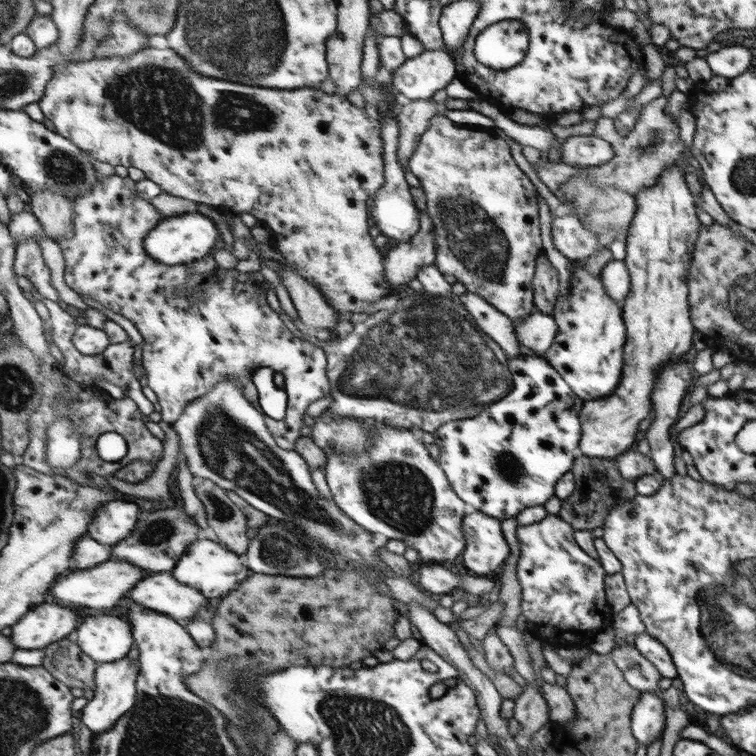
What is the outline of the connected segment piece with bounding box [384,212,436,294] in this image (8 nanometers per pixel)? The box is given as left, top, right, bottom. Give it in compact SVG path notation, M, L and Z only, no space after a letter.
M426 212L420 213L420 224L420 229L414 238L410 238L410 241L391 241L390 246L385 249L384 266L387 268L387 278L393 287L393 294L397 294L398 286L404 286L417 278L418 269L435 265L436 244L434 244L434 239L436 239L436 234L434 234L434 224Z

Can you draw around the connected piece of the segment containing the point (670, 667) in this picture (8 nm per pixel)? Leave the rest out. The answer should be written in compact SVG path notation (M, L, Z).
M644 632L635 637L633 646L642 655L652 662L652 665L660 672L663 678L675 679L677 671L666 646L663 646L656 638Z

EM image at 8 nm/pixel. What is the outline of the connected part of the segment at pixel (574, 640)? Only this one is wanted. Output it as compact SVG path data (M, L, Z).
M553 514L540 522L518 527L520 558L516 577L522 587L522 619L529 628L539 631L542 638L550 640L558 635L568 641L568 646L580 648L612 627L617 613L606 598L603 565L576 544L574 533L568 522Z

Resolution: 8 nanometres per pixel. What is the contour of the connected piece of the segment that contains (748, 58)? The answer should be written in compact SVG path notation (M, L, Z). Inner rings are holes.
M732 45L708 53L705 59L714 75L734 78L752 66L754 54L742 45Z

